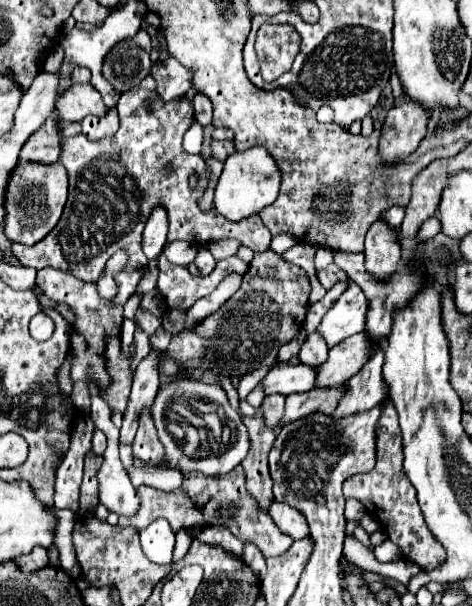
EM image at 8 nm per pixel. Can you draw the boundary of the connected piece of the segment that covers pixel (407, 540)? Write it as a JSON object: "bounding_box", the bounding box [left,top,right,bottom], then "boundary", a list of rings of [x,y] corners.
{"bounding_box":[343,401,447,571],"boundary":[[[391,401],[385,403],[385,411],[379,421],[375,469],[371,473],[349,477],[343,483],[343,495],[345,495],[345,499],[349,499],[349,497],[359,499],[365,505],[367,513],[371,513],[375,519],[379,519],[379,523],[387,531],[387,537],[401,549],[403,557],[411,563],[417,563],[423,571],[431,571],[431,569],[443,565],[443,561],[447,559],[443,545],[439,545],[439,541],[435,541],[435,537],[431,537],[431,531],[427,529],[427,525],[423,521],[423,515],[421,515],[421,509],[417,503],[417,495],[415,495],[415,487],[403,473],[401,433],[399,433],[397,413],[395,413],[395,407]]]}

